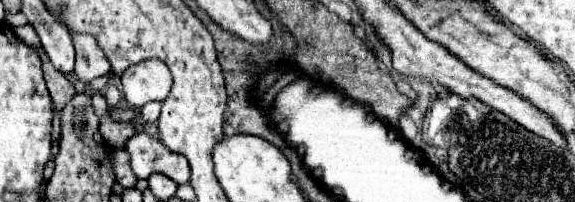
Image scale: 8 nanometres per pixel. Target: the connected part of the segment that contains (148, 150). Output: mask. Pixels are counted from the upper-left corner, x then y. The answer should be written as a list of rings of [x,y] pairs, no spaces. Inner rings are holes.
[[[140,132],[128,140],[126,150],[130,152],[132,170],[138,178],[146,180],[150,174],[158,172],[172,178],[176,184],[190,182],[190,166],[186,158],[162,146],[156,136]]]

